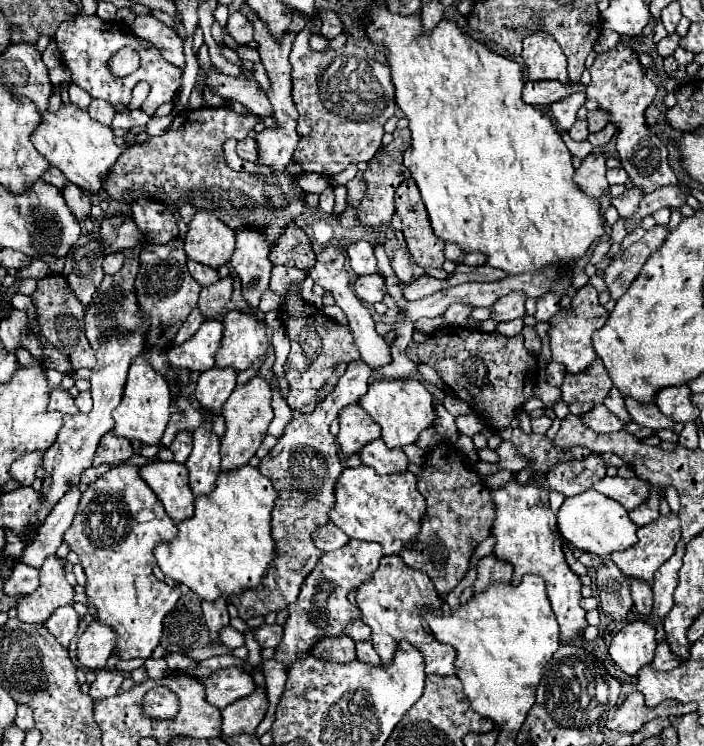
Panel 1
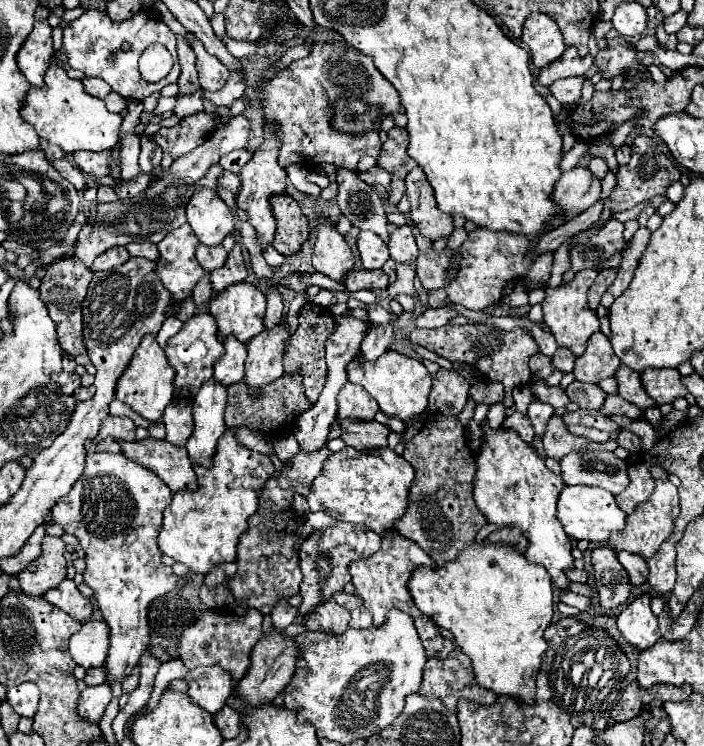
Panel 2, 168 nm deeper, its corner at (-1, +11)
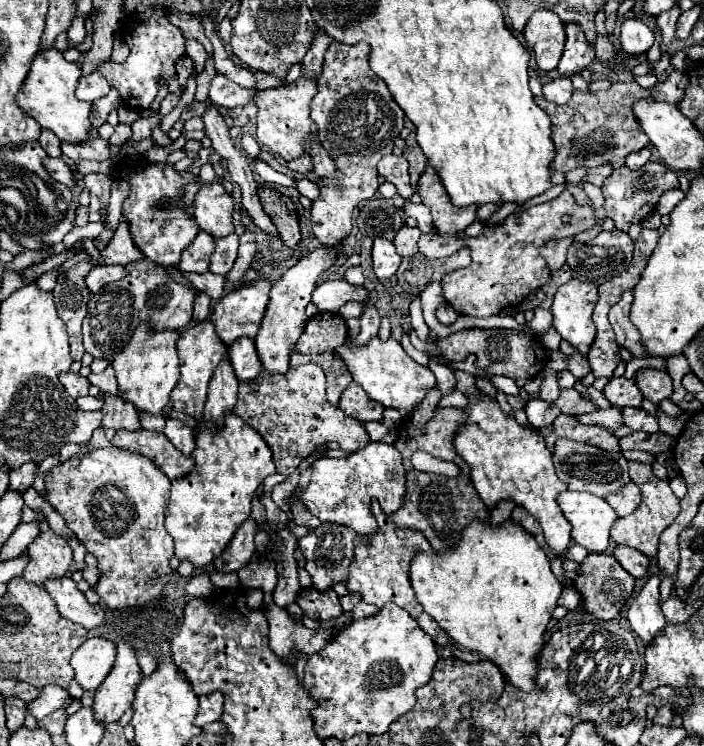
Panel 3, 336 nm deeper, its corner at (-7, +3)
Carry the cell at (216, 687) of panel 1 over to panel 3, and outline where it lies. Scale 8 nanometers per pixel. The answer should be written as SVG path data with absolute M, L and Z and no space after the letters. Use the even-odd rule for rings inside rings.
M220 692L200 696L200 708L198 708L198 714L196 714L196 726L206 726L210 722L220 720L222 712L224 712L224 696L220 696Z

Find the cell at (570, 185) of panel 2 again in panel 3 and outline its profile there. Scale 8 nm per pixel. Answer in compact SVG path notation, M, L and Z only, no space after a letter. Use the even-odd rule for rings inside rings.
M564 190L558 198L532 206L520 214L510 214L498 226L486 226L476 238L452 238L440 236L436 232L422 234L418 240L418 250L426 258L452 256L458 248L468 246L472 250L472 264L462 270L454 270L442 276L442 290L446 302L464 316L494 316L504 308L516 308L528 294L540 290L550 280L550 270L546 260L538 254L540 246L554 238L566 238L580 234L596 224L594 212L588 206L578 206L574 196ZM570 214L572 222L562 224L562 216Z

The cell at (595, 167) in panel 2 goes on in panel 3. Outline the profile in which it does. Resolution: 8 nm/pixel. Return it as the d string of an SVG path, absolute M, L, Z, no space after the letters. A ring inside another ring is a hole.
M582 184L582 190L586 192L586 196L594 202L594 206L604 206L604 196L602 196L602 190L598 186L592 186L592 184Z

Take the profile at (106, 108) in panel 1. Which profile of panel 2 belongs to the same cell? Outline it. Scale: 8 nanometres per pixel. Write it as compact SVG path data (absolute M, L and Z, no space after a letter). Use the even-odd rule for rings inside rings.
M84 78L82 84L84 84L86 92L96 96L96 98L106 98L112 92L110 84L106 84L102 78Z

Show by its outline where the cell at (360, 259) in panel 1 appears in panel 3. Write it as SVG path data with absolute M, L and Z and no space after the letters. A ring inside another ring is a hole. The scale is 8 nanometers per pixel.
M384 238L374 240L372 260L374 260L374 274L376 274L378 280L394 276L398 266L400 266L400 262L402 262L402 258L398 256L398 252L394 248L394 242L384 240Z

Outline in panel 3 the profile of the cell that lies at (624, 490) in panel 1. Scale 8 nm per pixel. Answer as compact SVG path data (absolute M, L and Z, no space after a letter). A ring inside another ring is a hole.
M558 438L554 444L554 466L556 466L558 478L568 484L568 490L590 492L590 494L600 496L600 498L604 498L610 492L620 490L626 482L630 482L628 462L622 456L622 452L614 454L614 452L600 450L592 444L572 442L572 440L564 440L564 438Z

